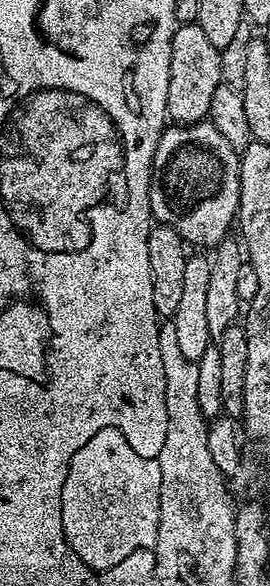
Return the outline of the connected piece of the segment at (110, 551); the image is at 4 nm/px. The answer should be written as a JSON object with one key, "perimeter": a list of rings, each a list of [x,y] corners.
{"perimeter":[[[115,426],[99,429],[73,454],[62,485],[62,532],[71,550],[91,570],[115,567],[137,550],[150,551],[159,527],[161,468],[158,457],[133,451],[130,437]]]}

